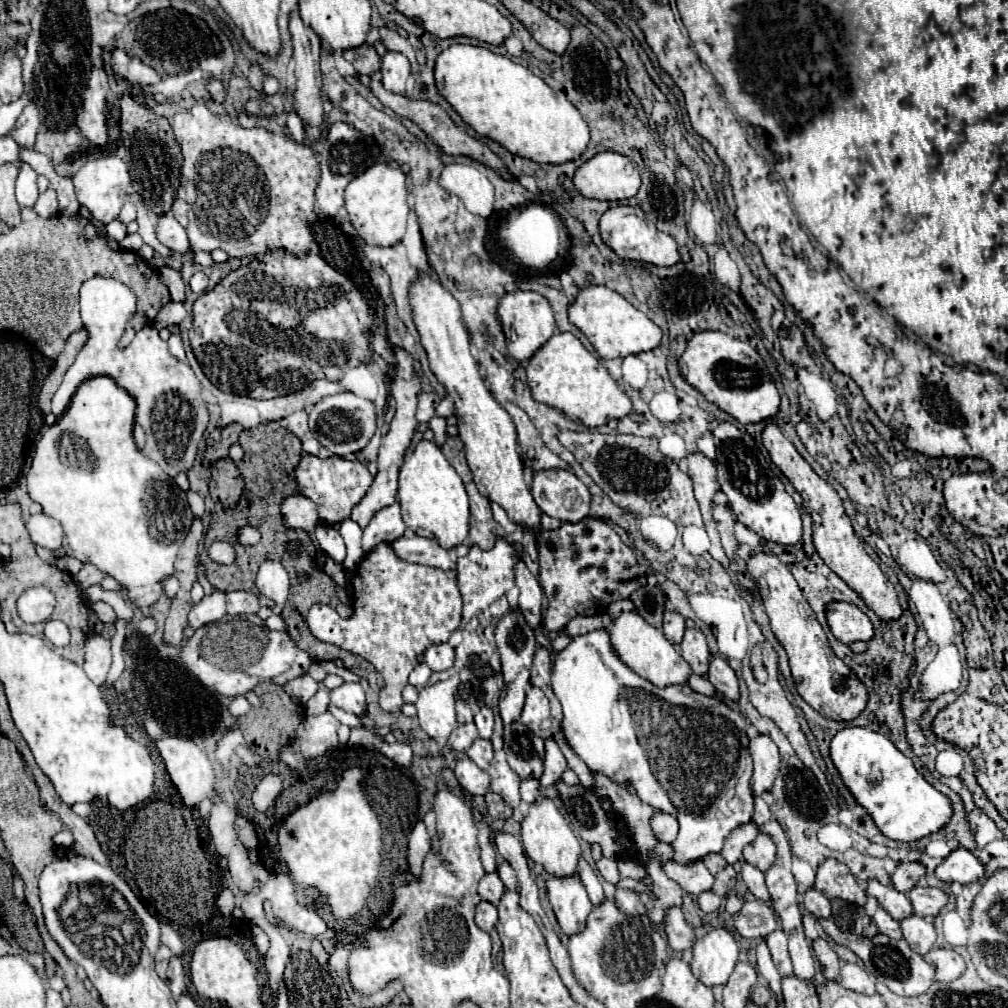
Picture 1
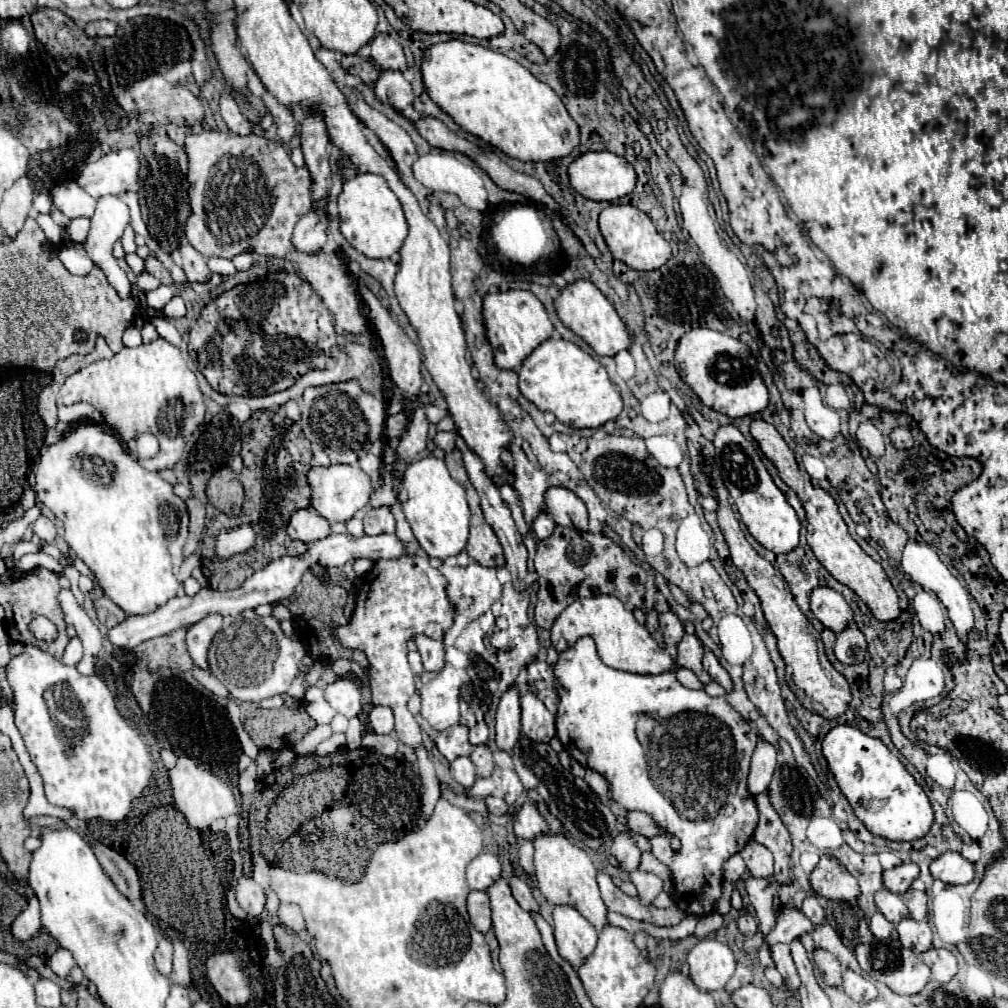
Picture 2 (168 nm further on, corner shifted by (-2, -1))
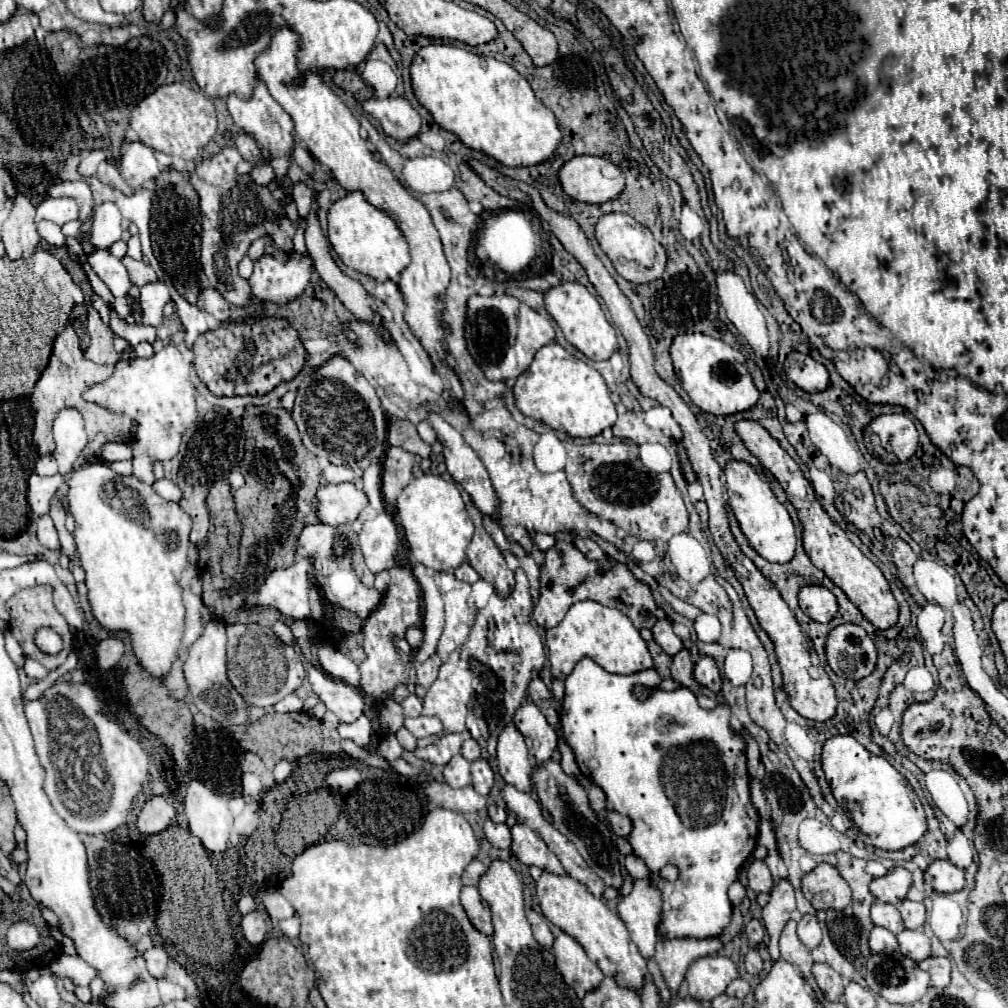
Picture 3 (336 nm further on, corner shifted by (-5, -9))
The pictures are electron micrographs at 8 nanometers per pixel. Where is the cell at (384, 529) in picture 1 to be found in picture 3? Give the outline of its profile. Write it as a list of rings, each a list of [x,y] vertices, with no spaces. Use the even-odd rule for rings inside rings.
[[[378,513],[374,519],[364,521],[364,527],[358,537],[360,537],[360,547],[364,553],[366,565],[375,576],[388,570],[388,567],[392,568],[396,565],[394,553],[398,549],[398,527],[388,513]]]

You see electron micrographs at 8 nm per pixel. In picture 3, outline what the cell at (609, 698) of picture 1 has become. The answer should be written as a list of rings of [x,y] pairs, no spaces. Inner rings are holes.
[[[582,659],[576,663],[574,671],[566,677],[566,693],[562,699],[562,715],[560,715],[560,723],[562,723],[562,735],[564,741],[572,747],[574,755],[576,755],[576,763],[582,771],[584,777],[588,777],[592,783],[596,783],[598,787],[602,787],[602,791],[606,793],[606,809],[608,811],[616,811],[620,815],[626,815],[632,819],[634,829],[632,835],[628,837],[634,855],[642,857],[648,865],[648,869],[652,871],[652,883],[662,891],[662,921],[660,921],[660,931],[668,931],[668,935],[676,935],[676,937],[696,937],[696,939],[706,939],[706,937],[716,937],[722,933],[722,929],[730,923],[732,917],[732,905],[728,901],[728,887],[730,883],[736,879],[740,865],[752,855],[752,851],[756,849],[758,843],[758,811],[754,809],[752,801],[750,801],[750,775],[746,769],[746,741],[742,735],[738,735],[732,727],[730,727],[730,707],[728,703],[716,705],[714,709],[702,709],[696,701],[696,695],[692,695],[692,691],[680,687],[674,691],[662,691],[660,689],[662,677],[658,671],[648,669],[648,671],[640,671],[640,673],[632,673],[632,675],[614,675],[604,671],[598,663],[594,663],[592,659]],[[642,685],[644,689],[650,691],[650,695],[646,699],[638,699],[634,693],[634,687]],[[598,735],[610,735],[610,741],[600,743]],[[668,863],[678,865],[680,869],[680,877],[670,883],[666,879],[660,877],[660,869]]]

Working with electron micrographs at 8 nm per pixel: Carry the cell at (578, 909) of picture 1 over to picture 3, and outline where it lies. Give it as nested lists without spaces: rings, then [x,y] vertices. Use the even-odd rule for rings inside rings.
[[[560,931],[554,939],[552,953],[564,981],[576,991],[580,999],[604,979],[600,967],[586,955],[584,947],[572,935]]]

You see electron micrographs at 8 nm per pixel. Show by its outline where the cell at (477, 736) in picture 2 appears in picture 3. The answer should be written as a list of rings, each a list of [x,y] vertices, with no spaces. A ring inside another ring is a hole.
[[[466,739],[464,743],[462,743],[462,755],[468,759],[468,761],[476,761],[476,759],[480,759],[480,745],[478,745],[478,741],[476,739]]]

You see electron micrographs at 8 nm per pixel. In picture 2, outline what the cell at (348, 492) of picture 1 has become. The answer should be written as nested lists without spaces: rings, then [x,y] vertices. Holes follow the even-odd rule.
[[[331,465],[331,467],[311,467],[309,485],[313,491],[311,507],[325,517],[327,521],[347,521],[357,511],[361,511],[369,503],[369,491],[371,491],[371,479],[365,471],[351,467],[351,465]]]

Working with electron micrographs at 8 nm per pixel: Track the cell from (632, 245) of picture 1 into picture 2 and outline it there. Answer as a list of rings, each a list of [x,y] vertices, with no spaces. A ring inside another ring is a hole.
[[[611,205],[599,215],[599,229],[615,259],[637,271],[653,271],[667,263],[671,257],[669,243],[657,233],[651,219],[633,205]]]

